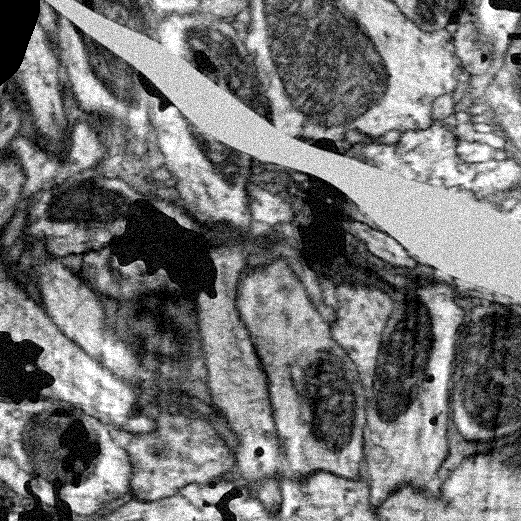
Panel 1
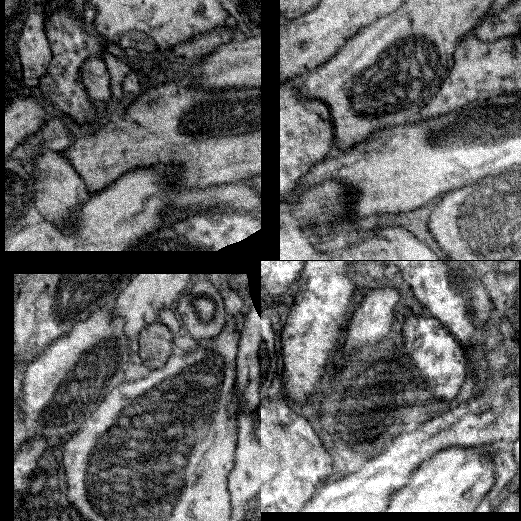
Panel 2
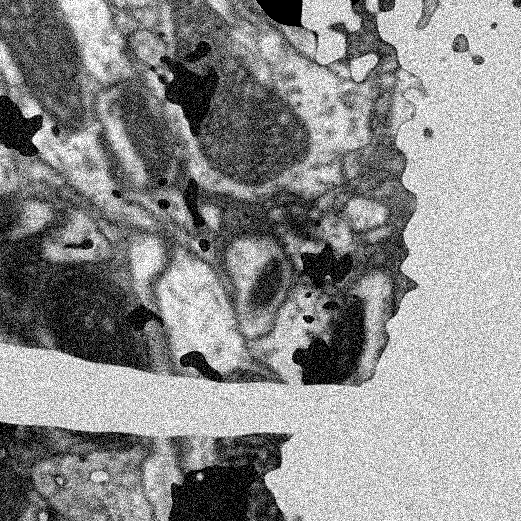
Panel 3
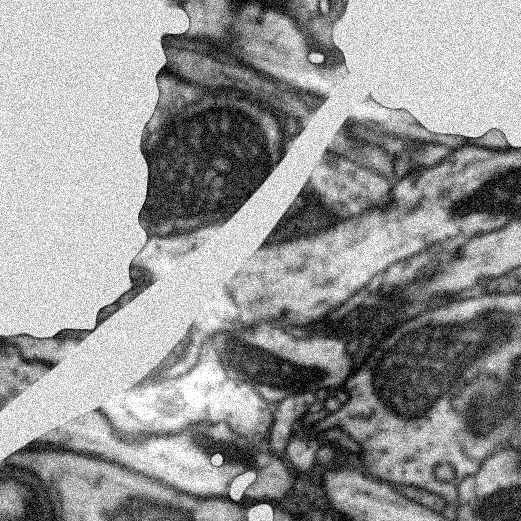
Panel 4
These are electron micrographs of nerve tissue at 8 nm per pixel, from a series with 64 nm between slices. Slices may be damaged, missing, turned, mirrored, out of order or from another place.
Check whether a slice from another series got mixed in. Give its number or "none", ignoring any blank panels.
none

